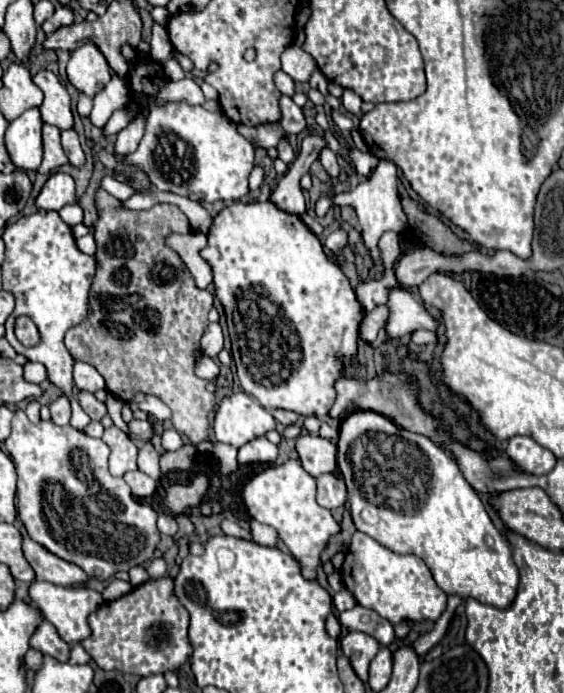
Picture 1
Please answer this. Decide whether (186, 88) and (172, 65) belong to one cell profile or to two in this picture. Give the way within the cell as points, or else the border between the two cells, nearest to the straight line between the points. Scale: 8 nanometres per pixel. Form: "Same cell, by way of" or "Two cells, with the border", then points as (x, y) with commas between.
Two cells, with the border (167, 79), (178, 81), (186, 77)

